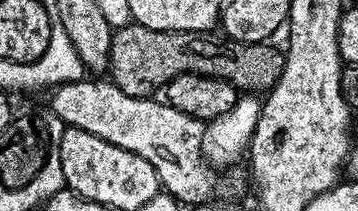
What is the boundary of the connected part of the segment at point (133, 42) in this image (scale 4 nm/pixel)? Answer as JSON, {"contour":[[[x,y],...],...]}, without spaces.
{"contour":[[[132,21],[124,27],[116,28],[113,32],[113,40],[109,49],[108,78],[123,93],[140,99],[152,96],[160,92],[165,84],[170,83],[179,73],[199,73],[200,75],[214,75],[220,79],[228,79],[238,92],[241,93],[268,93],[279,81],[279,77],[285,68],[285,56],[282,48],[272,47],[273,43],[266,41],[261,43],[240,43],[228,37],[216,39],[213,33],[203,31],[160,31],[159,29],[147,29],[142,23]]]}

